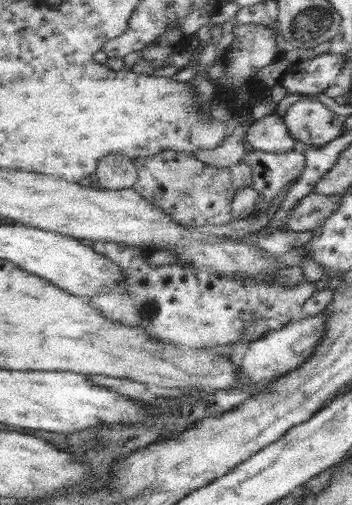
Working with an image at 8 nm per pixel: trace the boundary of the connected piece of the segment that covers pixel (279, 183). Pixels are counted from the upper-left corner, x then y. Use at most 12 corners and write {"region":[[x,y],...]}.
{"region":[[253,148],[244,161],[250,188],[261,196],[255,217],[306,167],[299,150],[279,154]]}

